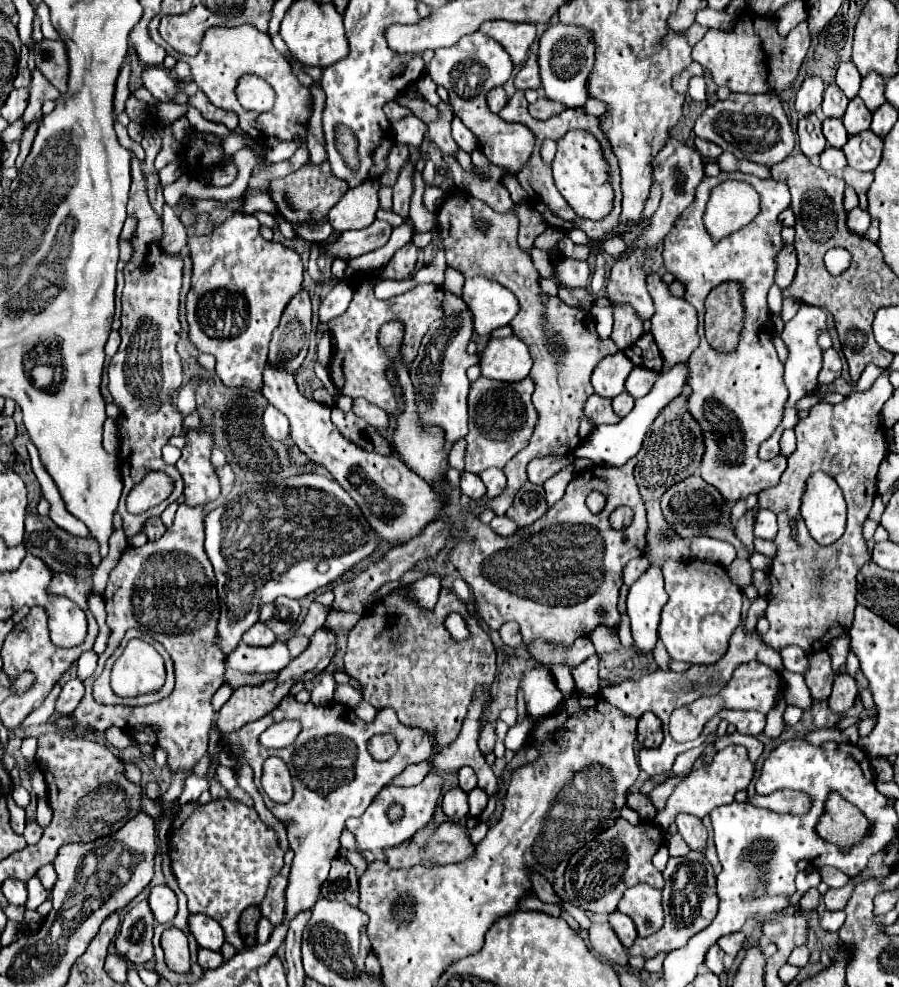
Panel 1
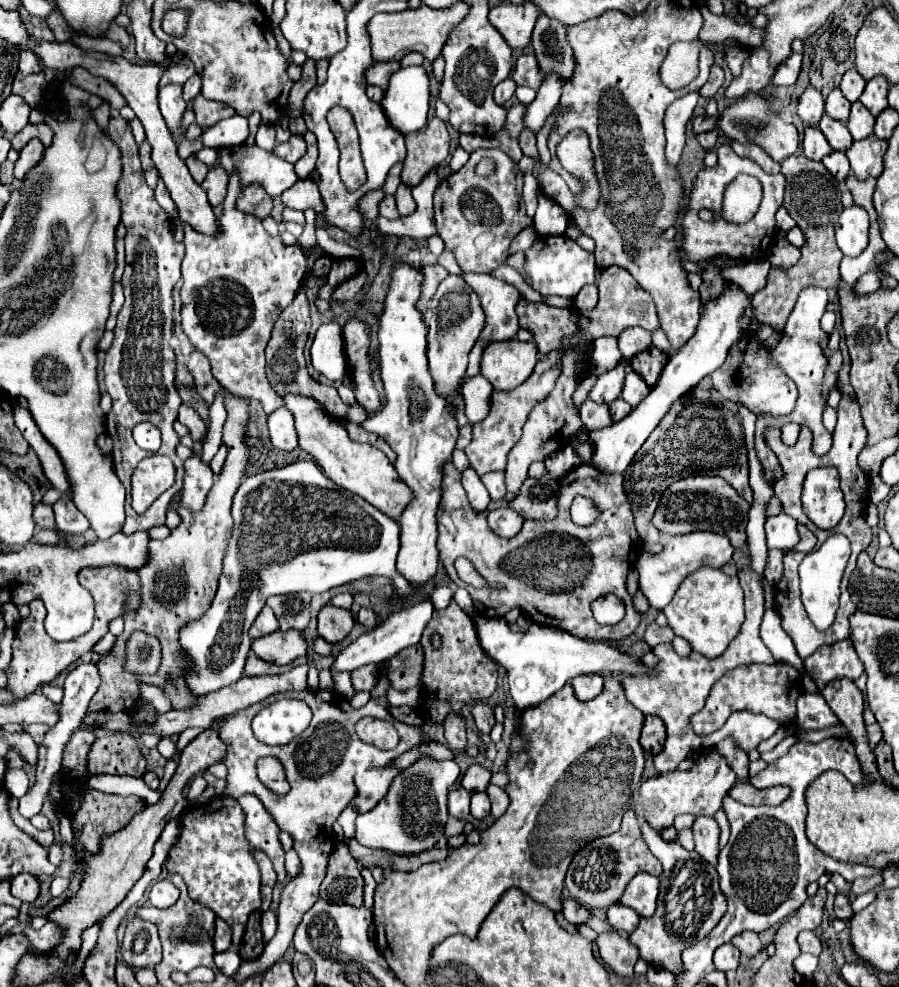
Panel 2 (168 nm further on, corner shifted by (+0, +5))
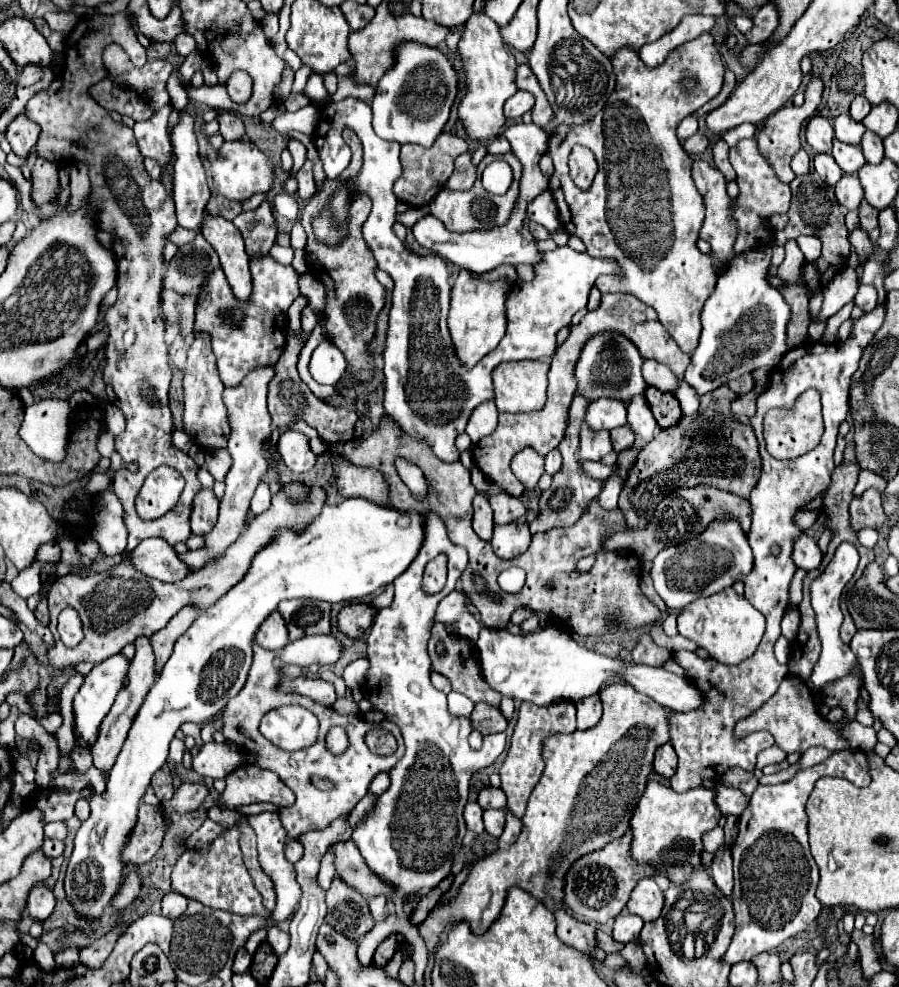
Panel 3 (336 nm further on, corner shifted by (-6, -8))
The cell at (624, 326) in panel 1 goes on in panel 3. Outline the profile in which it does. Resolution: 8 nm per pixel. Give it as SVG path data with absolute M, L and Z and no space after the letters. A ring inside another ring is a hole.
M643 359L643 379L661 391L675 393L677 389L677 377L671 373L671 369L667 369L667 365L659 361Z

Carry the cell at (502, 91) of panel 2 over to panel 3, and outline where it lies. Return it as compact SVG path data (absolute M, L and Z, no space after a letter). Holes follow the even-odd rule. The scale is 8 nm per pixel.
M517 91L513 97L509 97L505 101L505 117L507 119L517 119L521 117L525 111L529 111L535 103L535 97L527 91Z

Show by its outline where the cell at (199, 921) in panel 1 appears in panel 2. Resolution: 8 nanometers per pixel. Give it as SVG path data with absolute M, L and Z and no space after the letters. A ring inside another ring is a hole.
M217 920L217 930L213 936L213 944L217 948L217 952L225 952L231 948L231 926L225 920Z

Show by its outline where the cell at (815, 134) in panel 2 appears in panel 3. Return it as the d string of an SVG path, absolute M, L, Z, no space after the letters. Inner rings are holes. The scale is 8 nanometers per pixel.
M817 153L815 159L813 159L813 165L815 165L815 171L819 173L819 177L827 185L835 185L841 179L841 175L843 175L843 171L835 163L835 159L831 155L827 155L827 153Z

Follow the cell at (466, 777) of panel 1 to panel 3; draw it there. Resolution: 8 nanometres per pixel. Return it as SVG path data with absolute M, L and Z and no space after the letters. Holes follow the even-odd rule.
M485 787L479 791L479 797L477 797L477 803L483 809L505 809L505 801L507 797L499 787Z

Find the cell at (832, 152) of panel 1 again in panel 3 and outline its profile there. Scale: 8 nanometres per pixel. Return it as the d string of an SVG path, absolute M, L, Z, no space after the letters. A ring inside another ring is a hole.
M843 175L835 185L835 195L837 195L839 205L845 207L847 211L857 209L863 199L863 189L859 185L857 175Z

